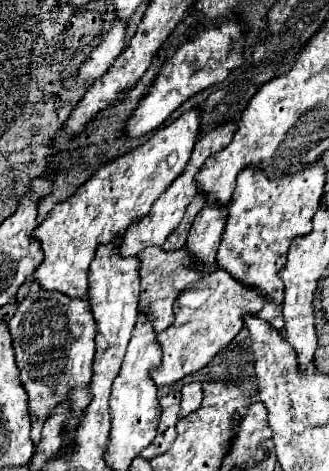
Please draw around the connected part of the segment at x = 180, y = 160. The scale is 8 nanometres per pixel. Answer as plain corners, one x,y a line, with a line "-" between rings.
198,108
186,110
176,122
156,130
156,134
136,150
102,166
74,196
44,218
32,232
44,252
44,262
34,272
34,280
42,290
56,290
70,298
88,300
88,268
100,244
122,240
128,226
142,220
156,198
184,172
188,158
198,138
200,116

